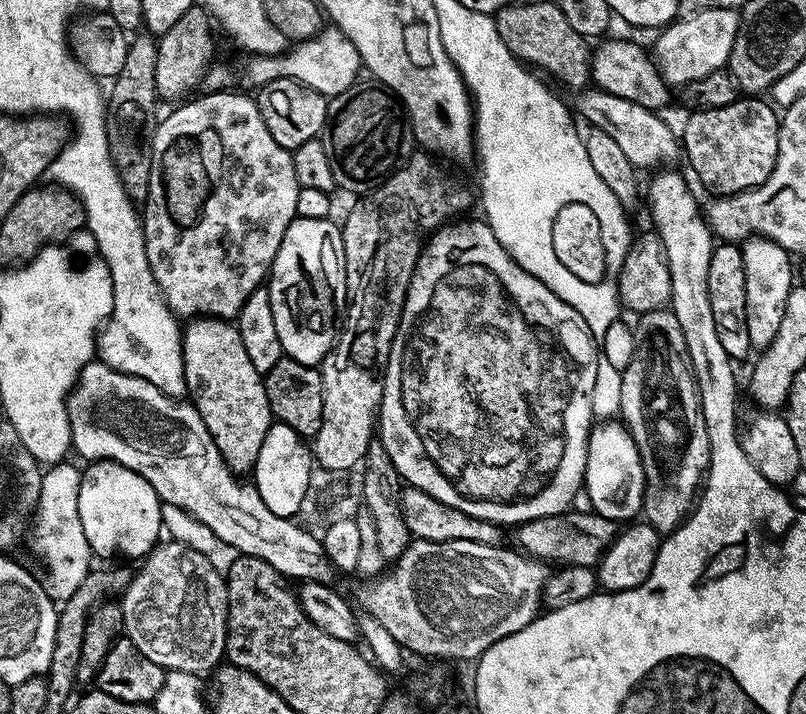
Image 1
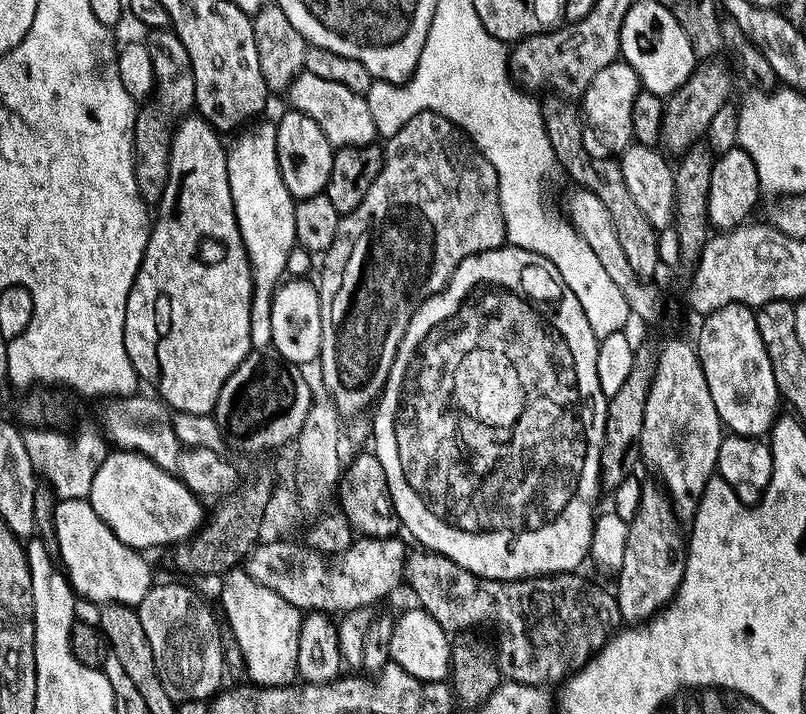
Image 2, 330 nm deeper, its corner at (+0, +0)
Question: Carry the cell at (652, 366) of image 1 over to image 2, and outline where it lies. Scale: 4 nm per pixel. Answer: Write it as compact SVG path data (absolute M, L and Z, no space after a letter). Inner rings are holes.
M645 483L640 490L636 516L628 521L626 550L622 566L615 573L614 595L618 602L621 621L628 626L639 626L652 619L676 599L676 592L686 570L686 532L682 521L672 509L672 501L663 487ZM656 487L656 488L655 488Z

